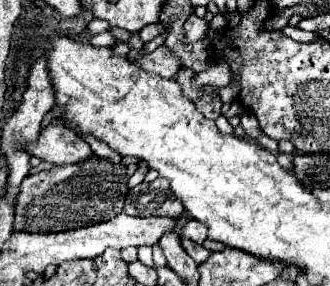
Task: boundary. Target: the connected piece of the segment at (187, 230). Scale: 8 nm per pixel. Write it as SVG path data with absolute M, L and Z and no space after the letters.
M190 219L184 227L182 227L182 237L192 239L196 243L204 243L206 241L206 227L202 223L198 223L196 219Z

